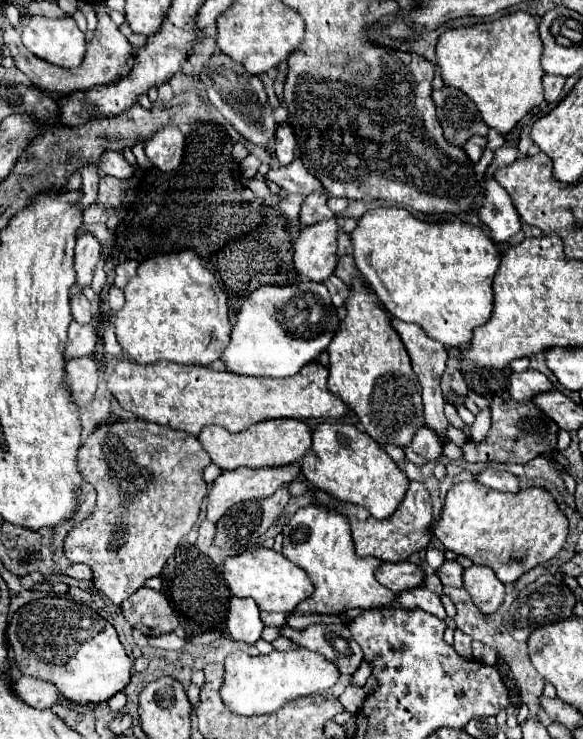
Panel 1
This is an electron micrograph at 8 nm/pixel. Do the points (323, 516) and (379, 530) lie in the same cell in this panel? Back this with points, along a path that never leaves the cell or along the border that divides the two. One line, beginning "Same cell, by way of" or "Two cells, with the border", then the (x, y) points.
Two cells, with the border (314, 502), (326, 505), (346, 515), (351, 524), (352, 538), (357, 555), (361, 557), (377, 557), (382, 562)

